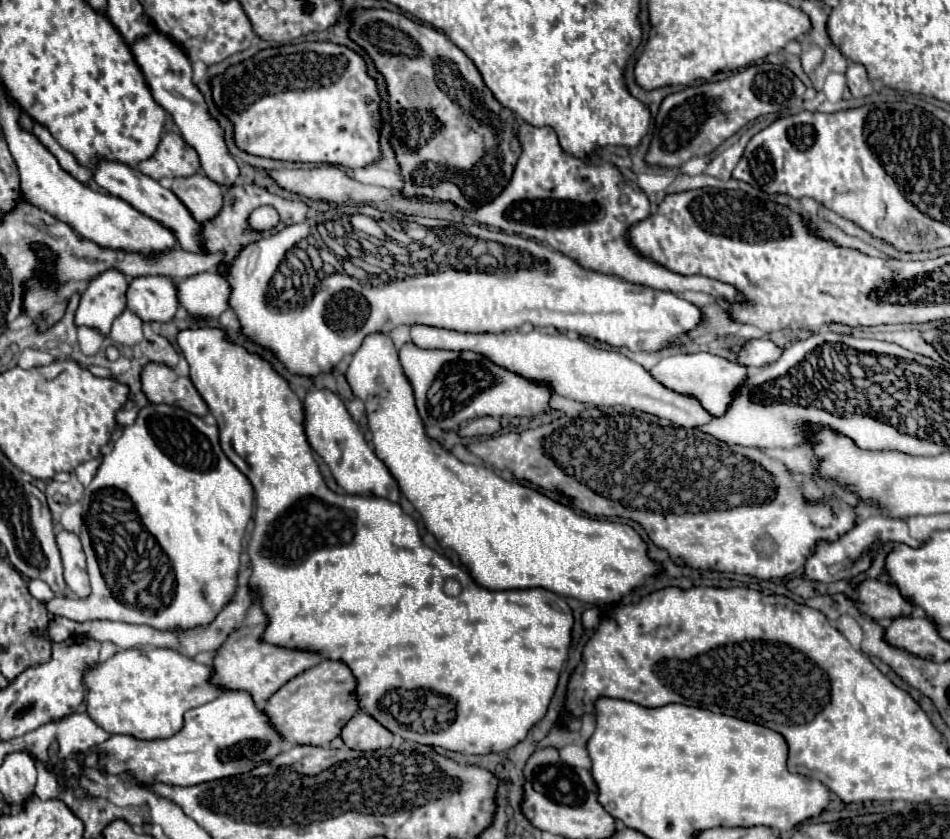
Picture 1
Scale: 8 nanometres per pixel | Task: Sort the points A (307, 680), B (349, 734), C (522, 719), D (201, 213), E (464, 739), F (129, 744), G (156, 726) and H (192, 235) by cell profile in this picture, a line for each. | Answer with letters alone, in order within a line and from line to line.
A
B
C E
D
F
G
H

